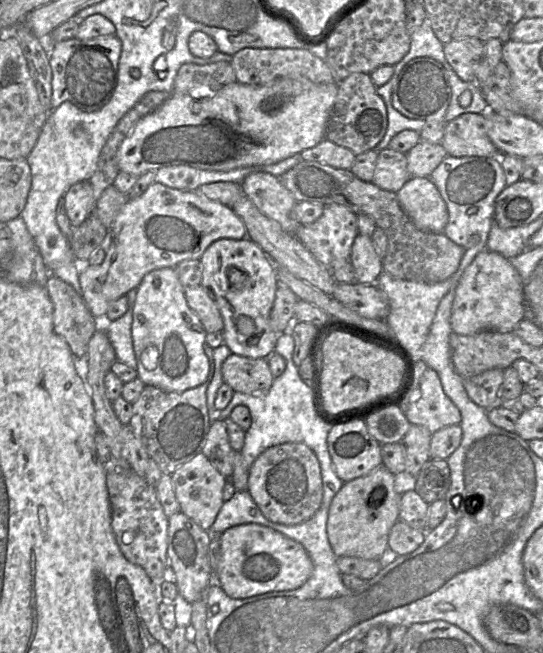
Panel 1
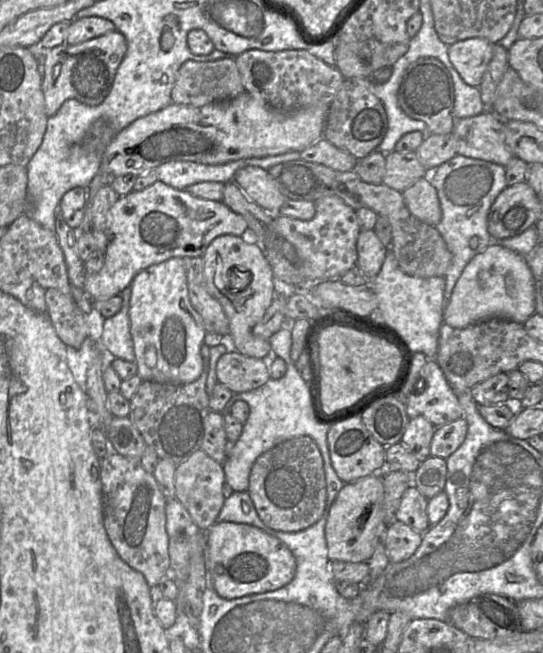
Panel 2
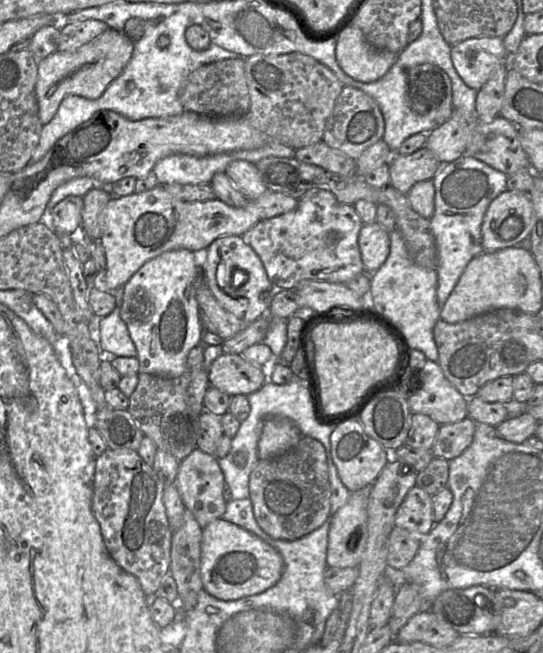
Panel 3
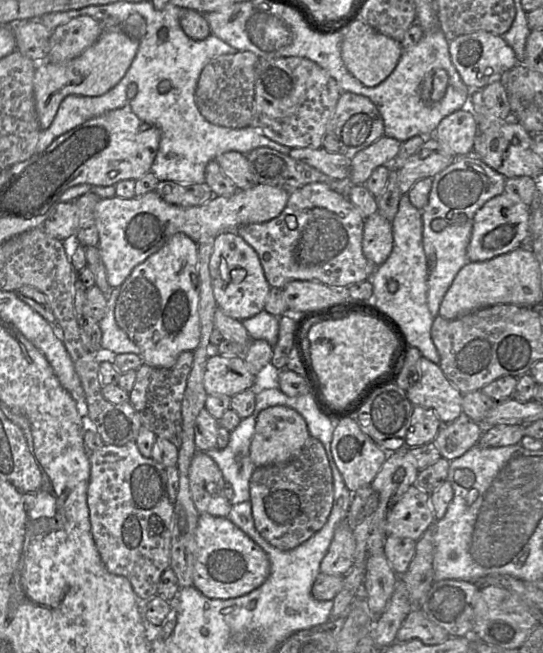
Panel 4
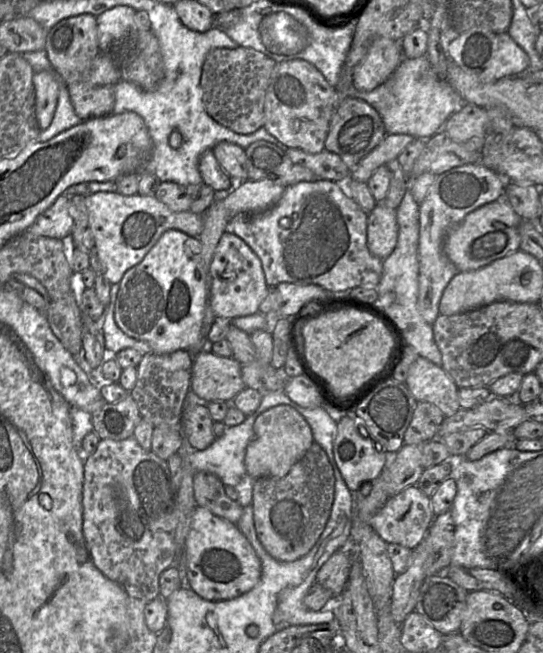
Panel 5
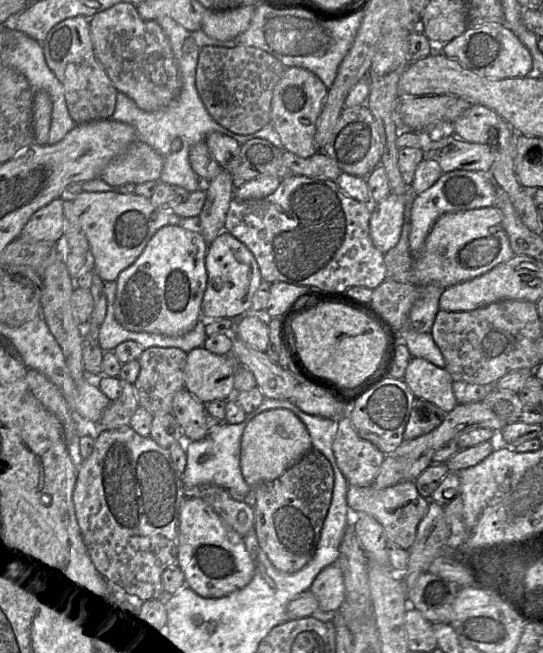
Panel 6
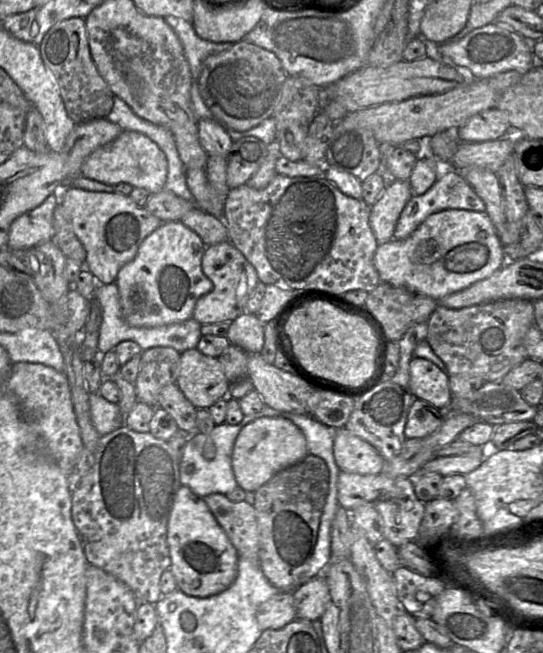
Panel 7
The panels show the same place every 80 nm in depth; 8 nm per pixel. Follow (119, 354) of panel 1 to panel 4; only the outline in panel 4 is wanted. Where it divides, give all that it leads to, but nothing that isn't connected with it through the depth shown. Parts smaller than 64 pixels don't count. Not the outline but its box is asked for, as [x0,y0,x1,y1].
[99,287,140,355]

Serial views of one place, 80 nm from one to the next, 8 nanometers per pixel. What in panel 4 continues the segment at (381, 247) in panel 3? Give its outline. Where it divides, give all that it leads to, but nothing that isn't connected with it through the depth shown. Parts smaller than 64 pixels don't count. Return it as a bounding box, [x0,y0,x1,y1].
[362,212,392,267]

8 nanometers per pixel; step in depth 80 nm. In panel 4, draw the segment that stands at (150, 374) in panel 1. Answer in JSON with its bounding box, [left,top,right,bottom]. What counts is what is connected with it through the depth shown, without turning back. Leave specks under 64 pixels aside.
[115,233,200,367]

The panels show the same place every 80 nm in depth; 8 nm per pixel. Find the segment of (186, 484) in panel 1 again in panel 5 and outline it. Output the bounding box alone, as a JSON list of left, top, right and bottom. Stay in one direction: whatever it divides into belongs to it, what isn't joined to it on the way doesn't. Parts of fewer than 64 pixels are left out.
[193,472,243,524]

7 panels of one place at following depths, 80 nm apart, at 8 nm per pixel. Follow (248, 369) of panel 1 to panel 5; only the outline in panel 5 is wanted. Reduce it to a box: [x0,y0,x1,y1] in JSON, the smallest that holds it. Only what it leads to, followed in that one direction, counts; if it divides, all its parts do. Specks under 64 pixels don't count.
[190,349,245,403]

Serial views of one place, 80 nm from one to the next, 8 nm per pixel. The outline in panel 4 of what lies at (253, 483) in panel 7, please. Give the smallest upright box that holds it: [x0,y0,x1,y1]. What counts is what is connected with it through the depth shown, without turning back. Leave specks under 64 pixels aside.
[250,406,310,467]

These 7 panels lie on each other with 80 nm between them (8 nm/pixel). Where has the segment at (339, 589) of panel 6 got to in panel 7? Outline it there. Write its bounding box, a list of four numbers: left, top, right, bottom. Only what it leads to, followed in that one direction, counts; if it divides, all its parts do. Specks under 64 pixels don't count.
[293,575,331,621]

